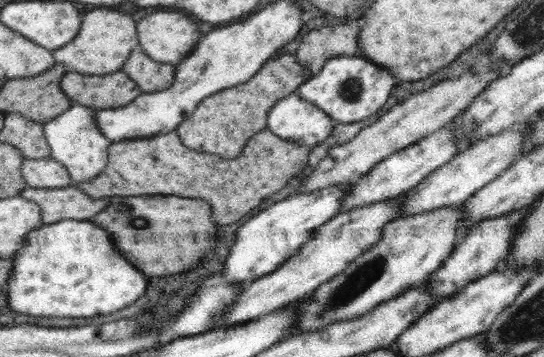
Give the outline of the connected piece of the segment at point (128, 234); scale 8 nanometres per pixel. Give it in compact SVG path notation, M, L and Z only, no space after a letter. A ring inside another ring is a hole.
M114 196L109 204L91 222L108 230L122 256L142 270L147 278L186 273L216 244L216 226L204 200L178 196Z

